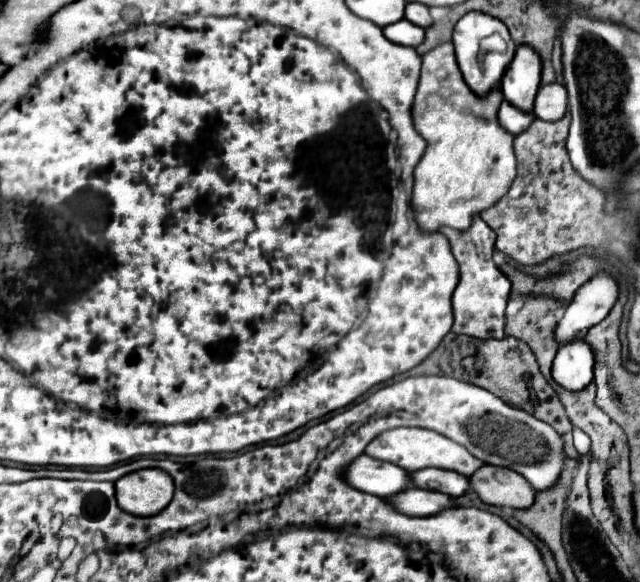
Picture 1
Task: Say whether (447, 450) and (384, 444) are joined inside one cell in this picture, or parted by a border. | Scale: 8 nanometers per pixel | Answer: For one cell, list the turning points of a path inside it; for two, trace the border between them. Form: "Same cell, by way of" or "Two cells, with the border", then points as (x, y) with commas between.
Same cell, by way of (430, 448), (383, 441)

